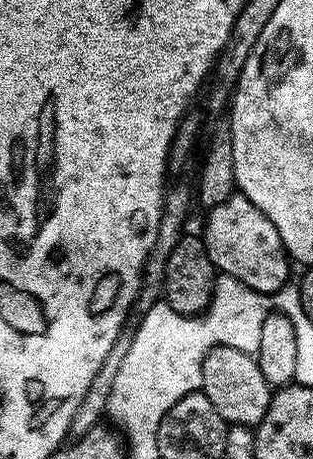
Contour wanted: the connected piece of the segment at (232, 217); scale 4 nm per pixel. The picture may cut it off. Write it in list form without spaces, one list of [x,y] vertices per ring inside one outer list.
[[[235,192],[224,204],[209,207],[207,214],[210,215],[206,218],[204,241],[218,274],[232,276],[261,294],[275,294],[291,281],[292,259],[280,240],[280,232],[276,232],[272,220],[268,220],[252,200]]]

